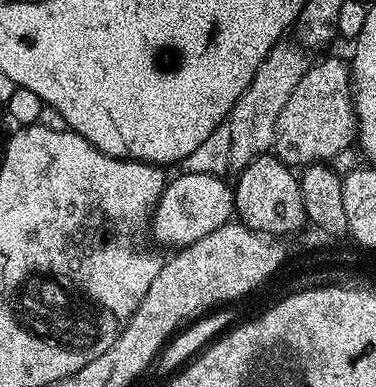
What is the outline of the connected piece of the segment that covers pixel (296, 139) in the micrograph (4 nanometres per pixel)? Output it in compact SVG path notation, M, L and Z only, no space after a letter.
M341 58L314 61L309 71L295 84L295 92L283 104L279 120L275 120L272 153L290 168L304 168L314 162L328 163L359 138L359 123L351 66Z

